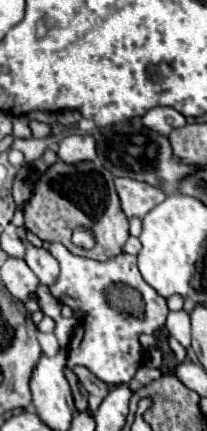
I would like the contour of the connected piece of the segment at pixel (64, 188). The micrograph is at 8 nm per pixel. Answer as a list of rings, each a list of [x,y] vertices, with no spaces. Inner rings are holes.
[[[57,161],[55,165],[51,165],[49,171],[39,179],[39,183],[35,183],[35,195],[31,203],[27,203],[23,215],[25,227],[41,241],[63,243],[73,255],[85,255],[95,261],[107,261],[115,255],[121,255],[123,245],[129,239],[129,221],[119,207],[113,175],[103,165],[91,161],[77,165]],[[79,227],[85,227],[93,233],[93,249],[73,245],[71,235]]]

